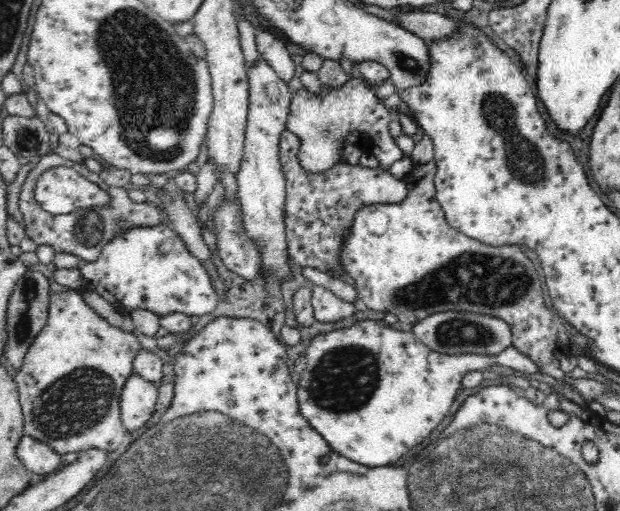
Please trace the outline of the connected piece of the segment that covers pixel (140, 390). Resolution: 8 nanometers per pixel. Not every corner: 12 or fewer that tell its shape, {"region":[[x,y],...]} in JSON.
{"region":[[131,374],[120,396],[126,431],[145,424],[159,386]]}

